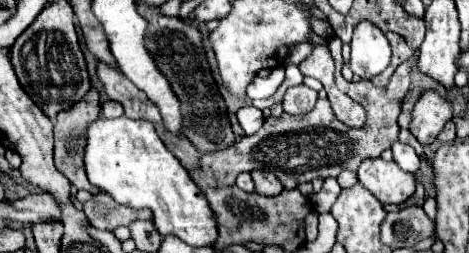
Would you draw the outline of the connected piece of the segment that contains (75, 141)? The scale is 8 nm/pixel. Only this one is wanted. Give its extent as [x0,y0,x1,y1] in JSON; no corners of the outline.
[54,90,100,192]

